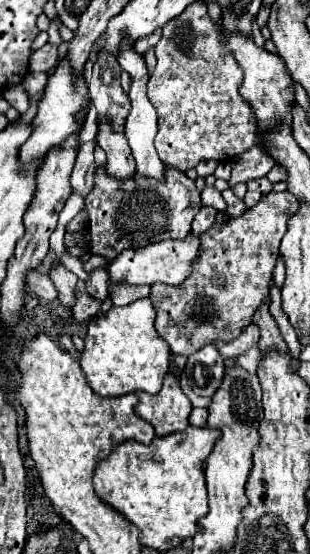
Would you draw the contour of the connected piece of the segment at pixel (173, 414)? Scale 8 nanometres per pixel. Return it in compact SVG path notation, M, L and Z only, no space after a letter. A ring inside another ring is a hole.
M169 372L165 376L163 388L157 394L153 396L137 394L137 396L139 404L135 406L135 412L155 428L157 436L181 432L189 426L189 416L193 406L191 400L183 394L175 374Z

